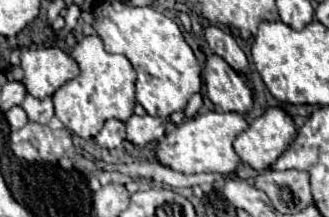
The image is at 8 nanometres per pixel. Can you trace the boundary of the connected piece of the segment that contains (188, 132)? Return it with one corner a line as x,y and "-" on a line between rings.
208,111
204,115
196,115
192,119
186,119
182,125
172,127
154,149
154,159
158,159
162,165
170,167
172,171
184,173
184,175
198,175
198,173
232,173
240,159
232,149
232,141
238,133
242,133
248,127
244,115
240,113
218,113

